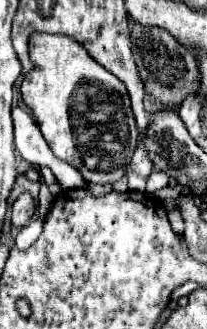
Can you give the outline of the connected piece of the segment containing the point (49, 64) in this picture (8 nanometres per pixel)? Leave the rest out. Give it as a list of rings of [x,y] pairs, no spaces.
[[[38,33],[30,35],[30,59],[34,69],[22,81],[22,101],[32,111],[44,139],[48,141],[54,155],[70,165],[74,165],[88,183],[114,183],[124,173],[132,159],[132,153],[138,145],[138,127],[134,121],[134,113],[130,109],[130,97],[126,87],[108,73],[102,65],[98,65],[84,47],[70,39],[68,35],[52,35]]]

